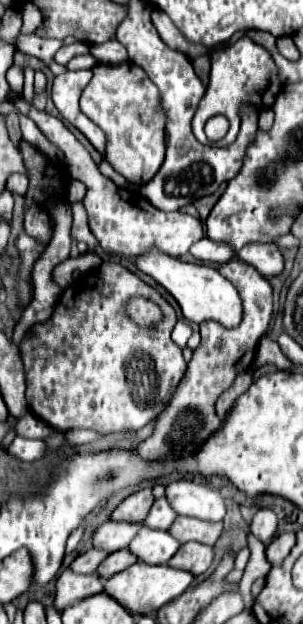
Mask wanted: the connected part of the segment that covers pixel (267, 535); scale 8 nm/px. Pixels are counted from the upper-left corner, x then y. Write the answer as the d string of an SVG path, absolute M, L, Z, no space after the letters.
M266 507L258 509L258 513L254 515L254 519L250 523L250 531L264 545L268 545L274 539L276 531L278 531L278 517L276 517L276 513L272 509L266 509Z

